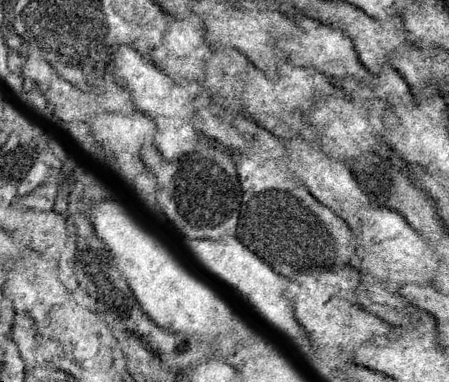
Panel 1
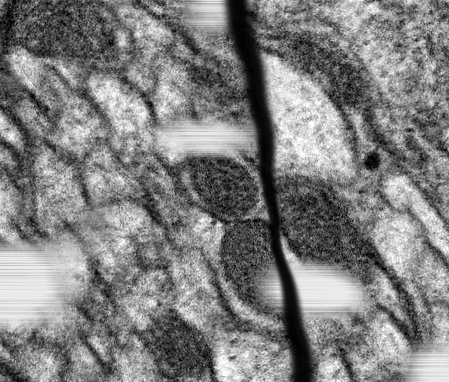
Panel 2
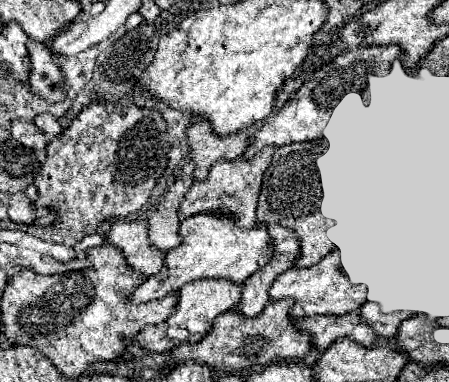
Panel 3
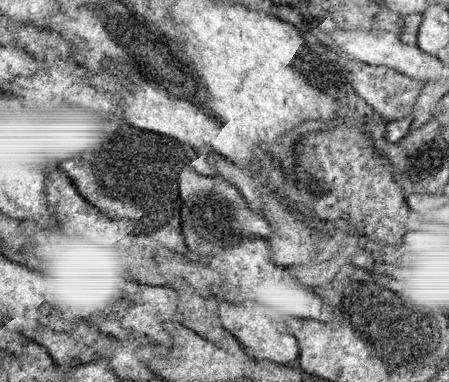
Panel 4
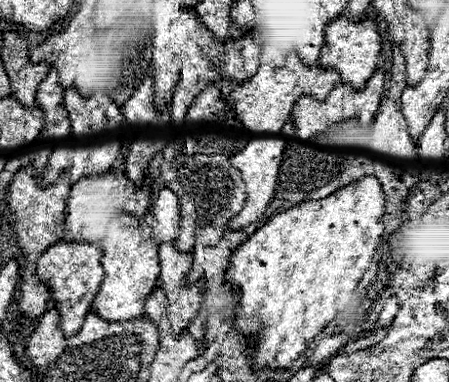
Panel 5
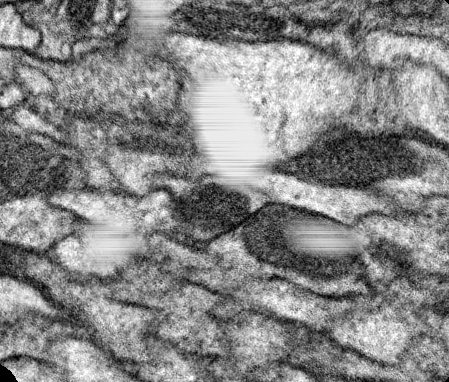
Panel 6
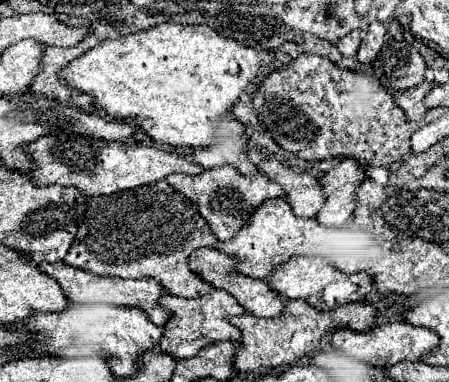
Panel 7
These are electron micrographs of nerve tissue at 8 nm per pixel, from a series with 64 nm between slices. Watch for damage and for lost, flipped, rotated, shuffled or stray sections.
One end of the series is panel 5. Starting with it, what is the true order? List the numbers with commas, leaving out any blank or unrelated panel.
5, 2, 1, 6, 4, 7, 3

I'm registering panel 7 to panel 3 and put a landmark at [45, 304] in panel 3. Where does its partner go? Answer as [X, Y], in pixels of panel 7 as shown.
[435, 205]

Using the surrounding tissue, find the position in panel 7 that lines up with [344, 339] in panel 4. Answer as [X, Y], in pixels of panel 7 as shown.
[406, 251]

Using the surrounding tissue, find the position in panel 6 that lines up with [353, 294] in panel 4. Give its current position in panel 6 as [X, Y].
[61, 170]

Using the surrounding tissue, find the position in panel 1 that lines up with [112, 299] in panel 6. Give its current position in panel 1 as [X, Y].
[240, 52]

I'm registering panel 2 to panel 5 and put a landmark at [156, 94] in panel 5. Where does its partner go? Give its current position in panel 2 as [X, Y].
[201, 305]

